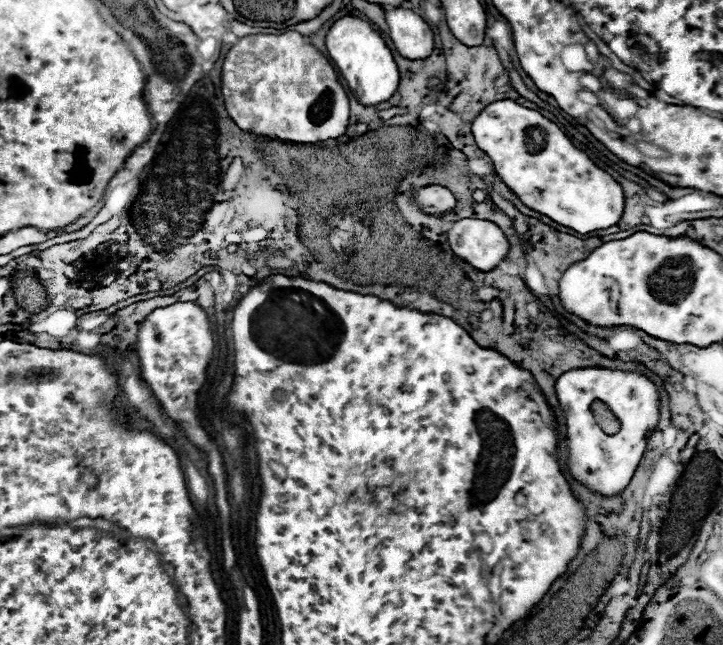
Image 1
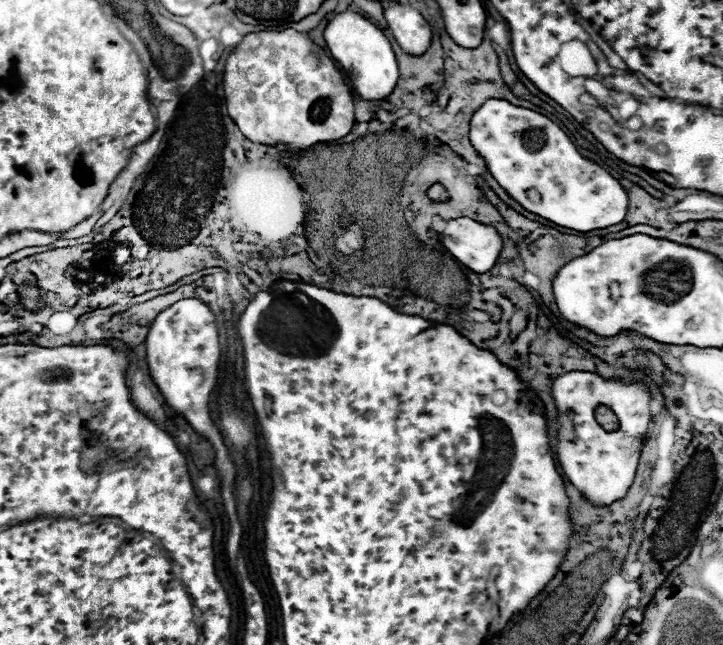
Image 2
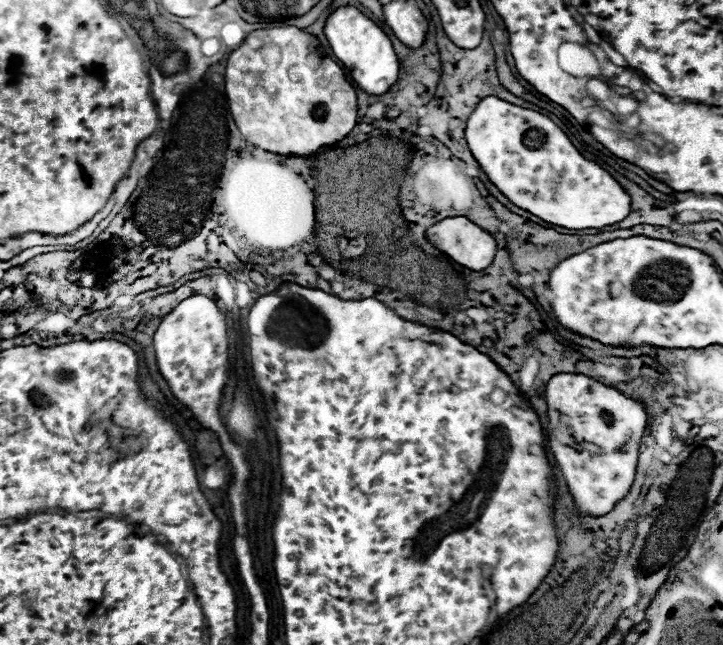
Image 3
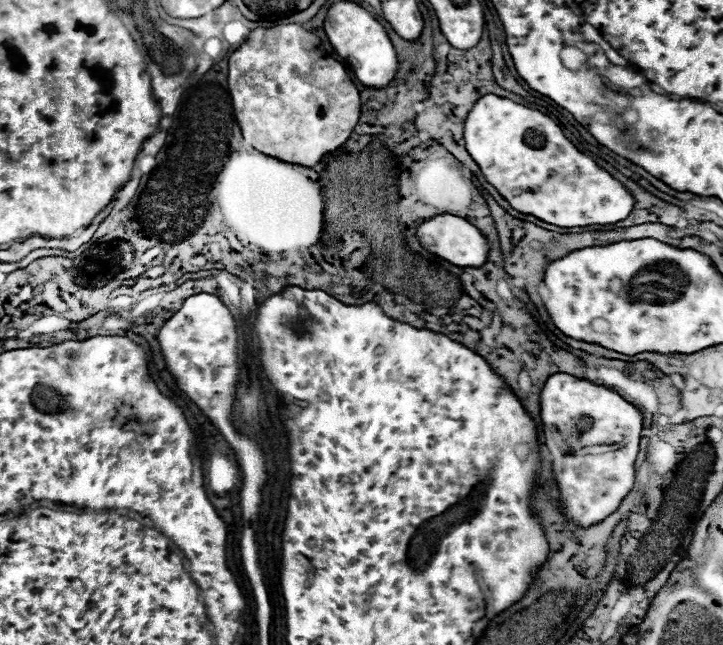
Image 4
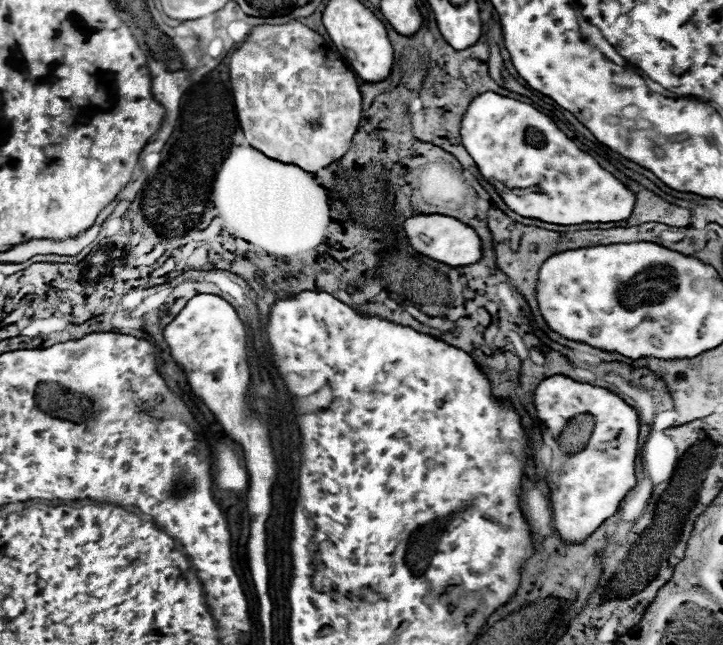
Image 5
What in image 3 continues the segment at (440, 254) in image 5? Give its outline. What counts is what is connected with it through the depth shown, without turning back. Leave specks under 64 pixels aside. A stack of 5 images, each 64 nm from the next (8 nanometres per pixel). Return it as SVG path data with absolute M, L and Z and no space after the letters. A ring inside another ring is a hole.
M464 216L444 218L430 226L426 234L438 250L470 270L486 270L494 260L494 236Z

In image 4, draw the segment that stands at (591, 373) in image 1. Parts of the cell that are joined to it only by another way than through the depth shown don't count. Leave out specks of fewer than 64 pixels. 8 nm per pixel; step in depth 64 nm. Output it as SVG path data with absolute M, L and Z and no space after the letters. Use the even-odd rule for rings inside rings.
M562 372L552 374L546 380L540 394L540 406L542 406L544 438L546 438L546 446L552 452L552 468L560 486L562 506L568 520L580 528L588 528L592 524L602 522L620 506L620 502L634 486L634 462L638 456L638 444L640 444L642 420L644 420L642 412L634 404L626 402L618 392ZM582 418L590 420L590 424L584 430L578 428L578 422Z

